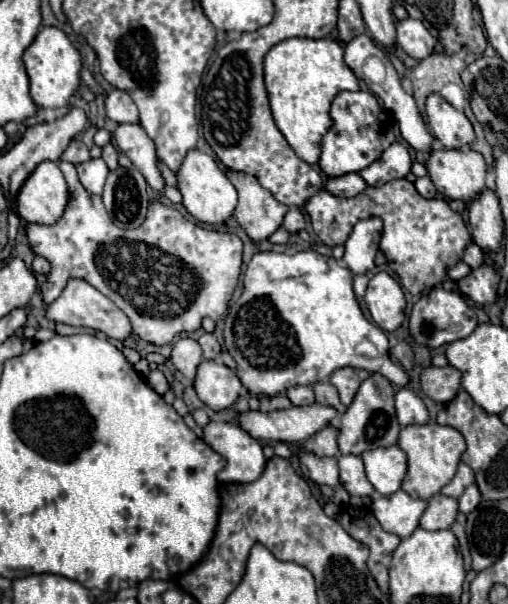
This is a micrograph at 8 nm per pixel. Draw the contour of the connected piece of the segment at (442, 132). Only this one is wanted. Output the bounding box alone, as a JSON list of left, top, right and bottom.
[425,94,475,148]

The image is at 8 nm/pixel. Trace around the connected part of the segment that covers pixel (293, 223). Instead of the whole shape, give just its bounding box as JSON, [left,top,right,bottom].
[283,206,305,232]

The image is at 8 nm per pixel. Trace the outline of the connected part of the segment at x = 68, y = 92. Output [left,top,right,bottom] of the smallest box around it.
[23,26,81,108]

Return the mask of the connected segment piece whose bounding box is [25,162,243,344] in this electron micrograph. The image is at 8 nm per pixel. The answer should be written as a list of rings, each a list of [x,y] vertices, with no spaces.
[[[59,162],[59,168],[69,186],[69,202],[63,216],[53,226],[45,224],[25,226],[29,248],[37,256],[47,258],[51,264],[51,272],[41,286],[45,304],[51,304],[63,292],[69,278],[83,278],[91,286],[95,286],[101,294],[111,298],[129,316],[133,332],[141,340],[153,344],[173,344],[181,332],[195,332],[197,328],[201,328],[201,320],[205,316],[213,318],[215,322],[223,318],[241,272],[243,242],[239,240],[237,234],[217,232],[213,228],[207,230],[199,224],[191,224],[187,218],[183,218],[181,212],[161,202],[149,202],[145,222],[135,230],[123,232],[109,220],[101,196],[91,194],[83,188],[75,166],[71,162]]]

